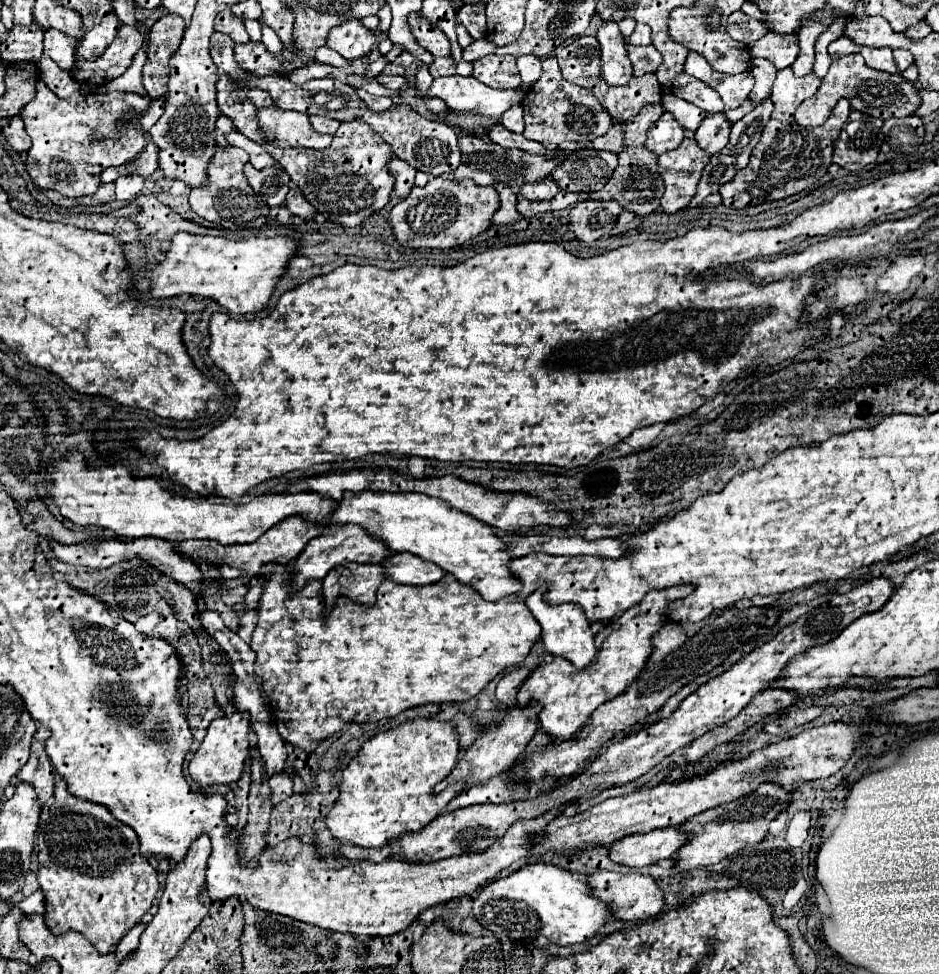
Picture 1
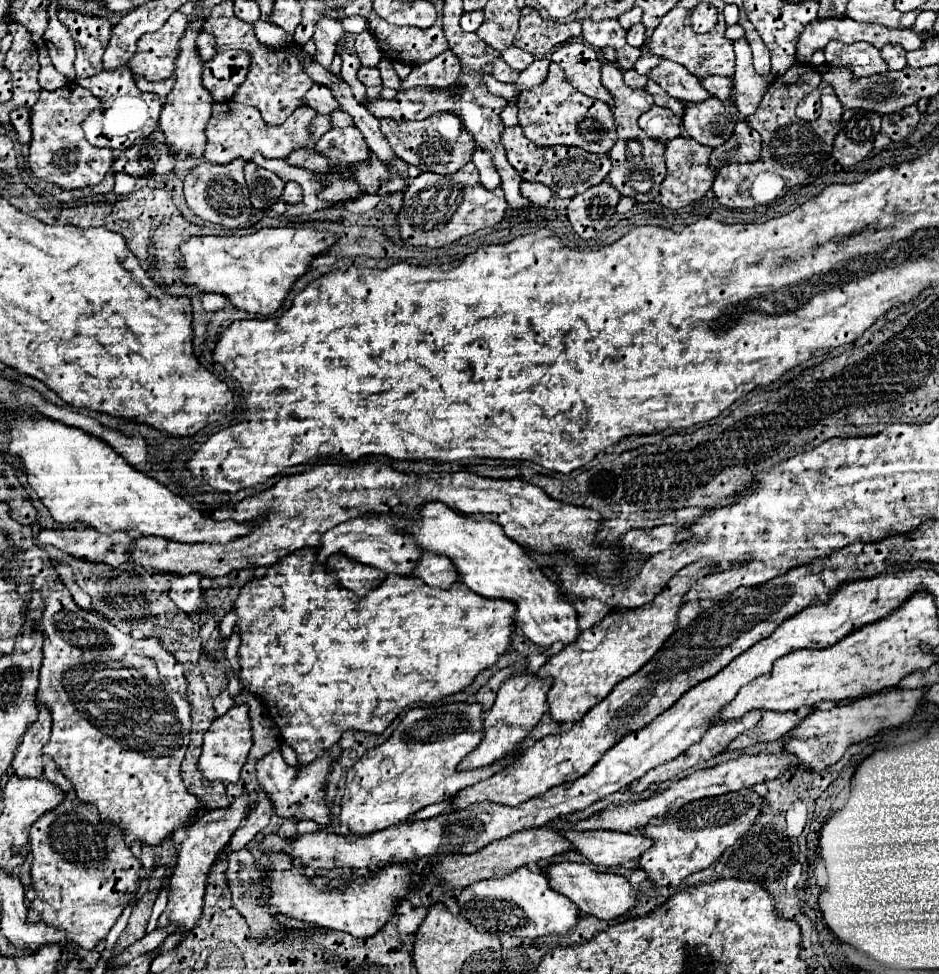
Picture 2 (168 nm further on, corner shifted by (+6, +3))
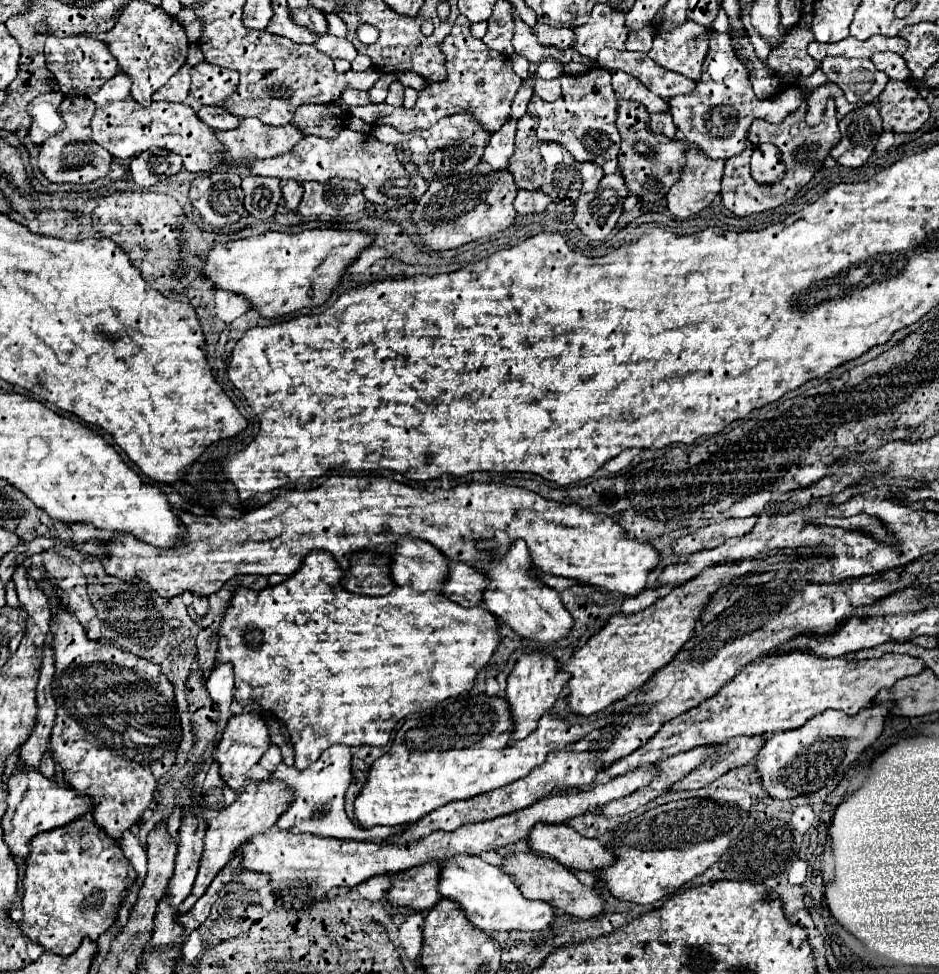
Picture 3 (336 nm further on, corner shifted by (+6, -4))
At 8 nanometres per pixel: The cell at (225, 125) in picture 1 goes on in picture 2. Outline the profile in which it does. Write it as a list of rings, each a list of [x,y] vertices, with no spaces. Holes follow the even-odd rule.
[[[237,102],[213,104],[213,112],[205,128],[207,146],[203,156],[215,164],[229,164],[235,158],[243,158],[249,162],[257,152],[263,154],[265,158],[285,158],[293,148],[301,148],[301,144],[309,140],[307,126],[313,120],[313,116],[315,116],[313,108],[301,106],[283,124],[269,126],[253,106]]]

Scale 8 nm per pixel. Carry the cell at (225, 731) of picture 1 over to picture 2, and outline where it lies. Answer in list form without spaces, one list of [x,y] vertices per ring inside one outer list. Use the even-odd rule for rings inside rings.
[[[233,706],[229,712],[213,722],[213,728],[205,734],[203,752],[199,758],[199,770],[207,780],[219,780],[219,782],[237,782],[239,772],[243,764],[247,762],[249,750],[253,746],[253,732],[251,732],[251,720],[249,720],[249,706]]]

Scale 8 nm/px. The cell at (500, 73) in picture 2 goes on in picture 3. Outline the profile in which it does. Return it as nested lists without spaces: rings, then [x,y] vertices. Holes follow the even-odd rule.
[[[531,77],[533,81],[533,93],[539,95],[541,99],[545,101],[555,101],[561,93],[561,85],[559,85],[559,79],[553,79],[553,81],[543,81],[539,77]]]

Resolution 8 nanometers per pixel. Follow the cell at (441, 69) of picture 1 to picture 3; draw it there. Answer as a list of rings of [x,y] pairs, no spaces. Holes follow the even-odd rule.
[[[535,23],[533,35],[537,37],[539,43],[551,45],[559,51],[573,47],[573,29],[569,29],[569,27],[549,27],[543,23]]]

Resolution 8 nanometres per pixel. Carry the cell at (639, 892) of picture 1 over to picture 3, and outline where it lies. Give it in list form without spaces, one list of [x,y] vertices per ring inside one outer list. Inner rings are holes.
[[[517,853],[517,855],[503,859],[503,871],[513,877],[513,881],[521,887],[525,897],[547,901],[547,903],[555,905],[557,909],[561,909],[563,913],[573,915],[577,919],[593,919],[593,917],[601,915],[601,911],[605,911],[605,897],[601,893],[597,893],[595,887],[583,885],[573,875],[573,871],[569,871],[561,863],[557,863],[555,859]]]

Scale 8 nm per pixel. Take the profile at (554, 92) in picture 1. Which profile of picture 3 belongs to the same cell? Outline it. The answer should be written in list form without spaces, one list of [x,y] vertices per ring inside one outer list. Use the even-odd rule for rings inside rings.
[[[593,67],[585,75],[561,75],[561,95],[557,101],[547,103],[541,97],[533,95],[527,113],[539,119],[537,139],[553,141],[563,145],[577,161],[593,161],[597,165],[605,165],[609,159],[619,155],[619,131],[615,127],[617,119],[617,99],[611,87],[611,73]]]

